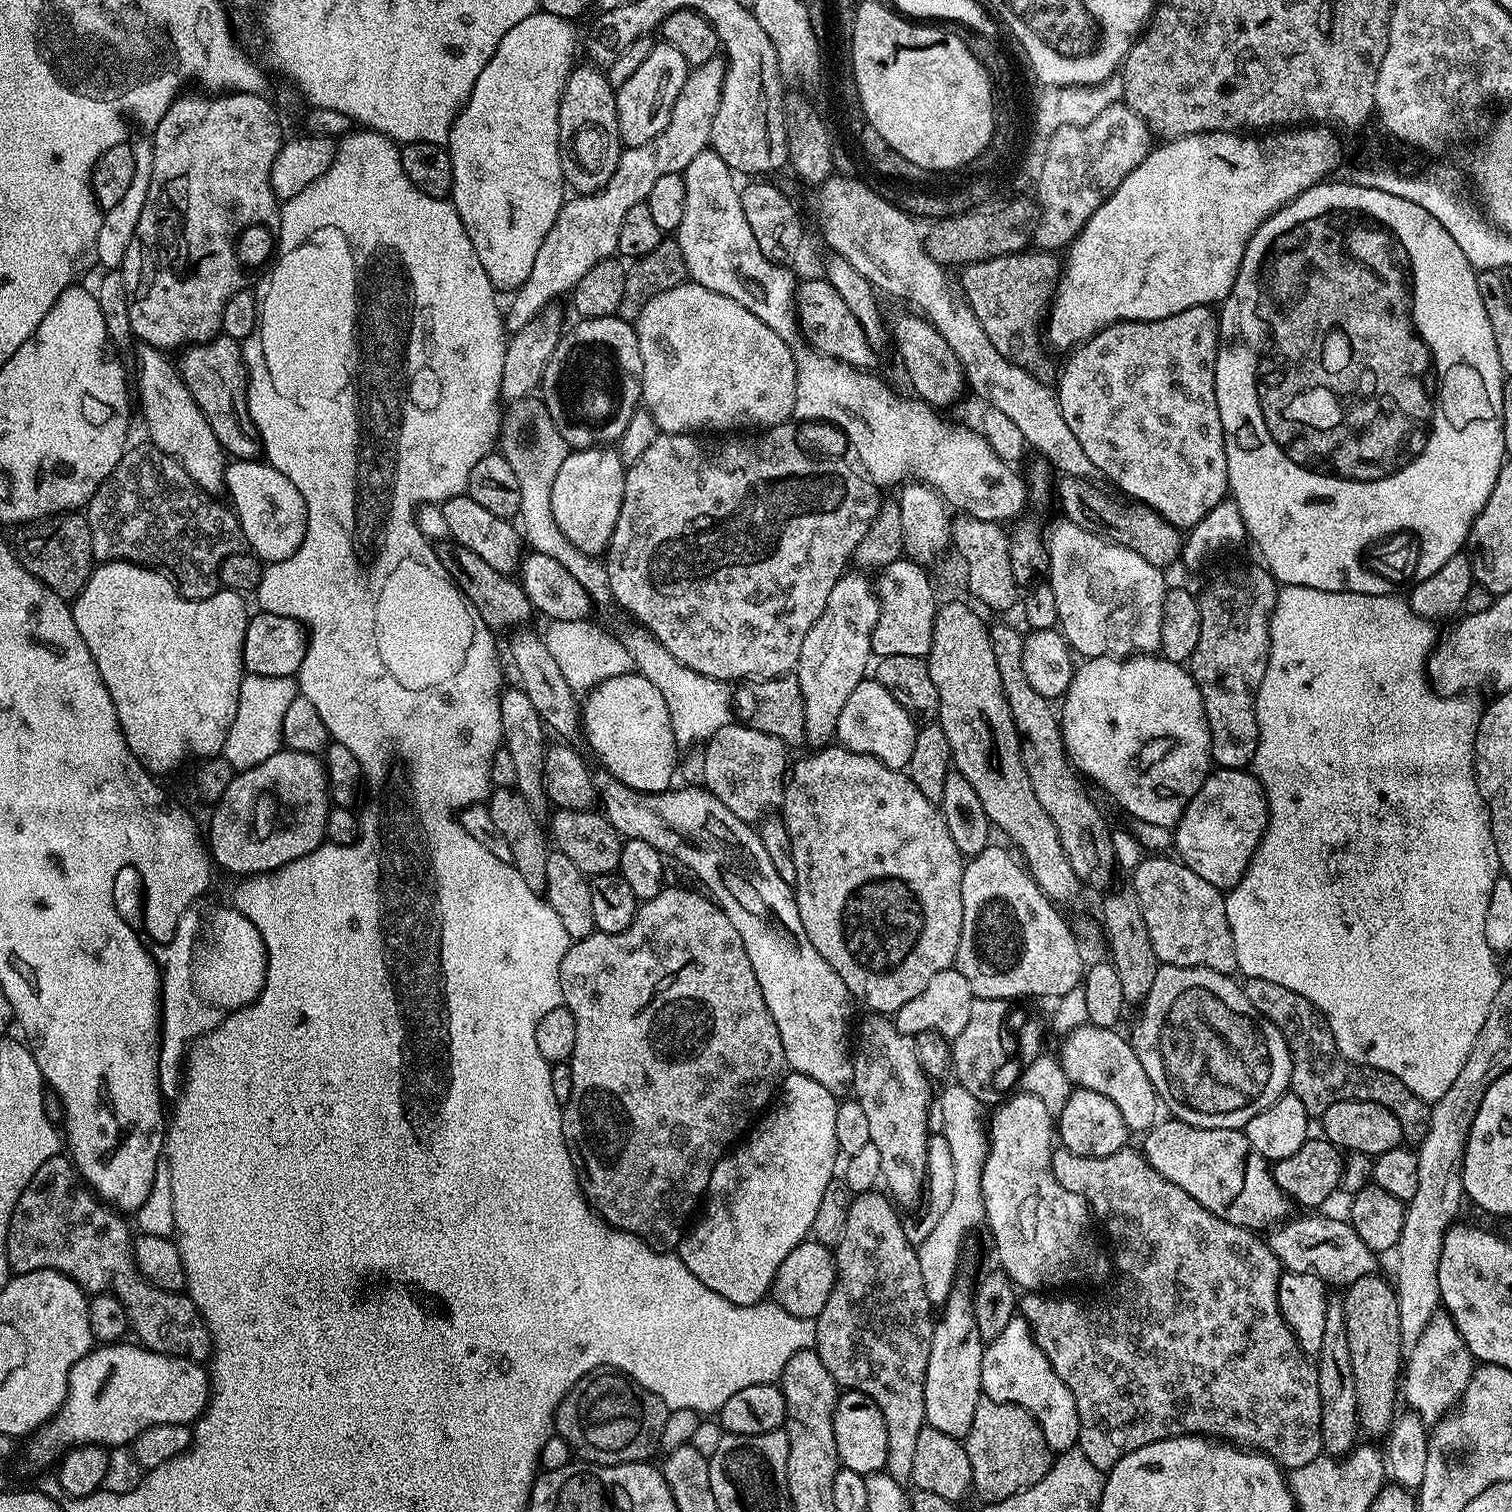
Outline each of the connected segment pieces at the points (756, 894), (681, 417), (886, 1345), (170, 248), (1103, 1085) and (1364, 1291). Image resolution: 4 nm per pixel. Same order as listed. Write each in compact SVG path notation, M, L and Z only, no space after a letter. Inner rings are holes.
M603 766L597 767L597 772L595 769L591 778L599 807L621 838L650 842L650 846L654 846L654 850L665 857L673 856L678 863L685 864L708 887L707 895L720 905L726 918L730 918L734 930L738 930L738 938L742 938L742 946L746 946L750 966L754 966L754 974L758 978L762 998L774 1018L774 1026L778 1026L785 1065L793 1072L806 1074L806 1078L814 1078L814 1082L826 1086L833 1096L843 1097L843 1092L847 1093L852 1086L853 1053L850 1051L850 1036L848 1040L848 987L842 978L838 978L830 962L826 962L826 958L814 950L810 938L806 938L793 885L784 882L778 876L778 871L774 870L770 854L766 854L766 846L762 846L759 831L742 818L730 814L730 810L726 810L726 806L722 806L722 802L718 802L718 798L714 798L714 794L703 786L643 792L618 782L618 778L614 778L614 774L610 774Z
M685 282L650 298L646 306L642 306L640 317L634 321L635 340L642 354L642 370L640 371L640 395L643 407L654 418L661 433L683 432L685 434L704 434L707 428L732 428L728 430L767 430L793 419L794 398L796 397L796 357L793 349L766 322L762 322L746 306L738 306L734 298L726 298L726 294L718 294L714 290L706 290L706 286Z
M879 1191L862 1192L853 1195L850 1214L846 1216L846 1231L843 1232L842 1238L836 1244L834 1255L836 1258L836 1281L834 1290L830 1290L830 1298L826 1298L826 1306L822 1314L816 1317L816 1346L814 1351L818 1358L822 1358L822 1366L830 1370L830 1374L836 1379L837 1385L841 1389L861 1392L874 1402L878 1402L878 1410L882 1410L882 1418L886 1418L886 1444L888 1453L886 1454L886 1471L889 1475L899 1482L911 1481L912 1471L914 1470L914 1449L918 1443L918 1434L926 1427L924 1415L926 1414L926 1362L930 1362L930 1338L934 1327L934 1305L930 1298L926 1298L926 1285L922 1282L922 1270L918 1266L918 1251L911 1240L908 1239L908 1233L904 1222L900 1222L900 1216L897 1205L893 1203L887 1195Z
M229 92L227 94L203 94L204 96L176 97L170 110L158 122L151 133L154 166L150 178L150 190L146 194L146 206L142 206L142 218L138 218L138 230L130 242L130 250L126 250L126 258L122 271L126 278L126 298L130 306L130 326L132 335L137 341L149 344L161 350L168 348L183 349L189 344L204 344L220 332L222 310L226 302L234 294L253 287L254 281L269 267L276 246L280 243L280 210L281 201L277 200L270 186L270 166L274 166L274 158L280 153L282 137L280 137L280 116L276 108L260 92Z
M1084 1024L1059 1041L1058 1059L1069 1085L1094 1090L1110 1098L1110 1102L1118 1106L1122 1122L1126 1122L1129 1133L1143 1134L1158 1120L1156 1087L1150 1082L1131 1043L1125 1037L1123 1040L1118 1033L1110 1028L1100 1028L1097 1024Z
M1380 1274L1363 1276L1358 1282L1347 1285L1343 1293L1344 1318L1346 1322L1346 1342L1350 1348L1350 1366L1354 1366L1354 1390L1356 1391L1356 1414L1358 1424L1372 1436L1383 1437L1392 1427L1394 1417L1397 1415L1396 1400L1398 1404L1398 1385L1402 1380L1402 1361L1406 1350L1402 1346L1402 1330L1398 1330L1398 1302L1396 1289L1380 1277Z

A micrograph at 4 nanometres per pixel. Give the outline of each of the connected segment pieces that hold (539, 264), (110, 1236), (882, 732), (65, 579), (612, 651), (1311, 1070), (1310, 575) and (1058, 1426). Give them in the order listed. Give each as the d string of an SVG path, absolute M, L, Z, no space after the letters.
M723 57L708 59L698 68L692 68L675 99L670 121L660 135L643 146L624 148L619 156L607 186L595 193L580 194L565 201L560 208L550 233L534 258L530 276L513 293L513 300L506 308L504 326L507 333L522 330L547 307L556 296L569 293L586 270L599 261L611 259L616 253L618 229L630 207L647 201L650 188L665 174L683 173L683 170L705 151L711 143L714 114L721 100L727 63Z
M67 1155L51 1156L38 1166L34 1178L22 1190L10 1218L6 1234L6 1258L13 1273L33 1272L34 1270L54 1270L66 1274L86 1294L111 1292L122 1302L128 1315L131 1335L143 1347L152 1352L167 1356L181 1356L187 1360L204 1362L212 1355L212 1332L207 1322L186 1294L167 1292L150 1283L138 1270L134 1251L134 1232L123 1220L121 1213L112 1205L104 1203L77 1173Z
M866 678L854 686L850 698L846 698L842 714L838 714L835 739L852 752L873 756L886 766L904 770L910 762L910 754L914 754L917 731L917 721L912 719L909 712L902 710L898 702L894 702L894 694L890 694L890 690L886 690L886 686L882 686L876 679Z
M57 512L54 516L46 516L43 520L37 520L21 527L14 540L14 551L16 559L20 561L22 567L35 578L42 581L47 588L54 590L63 600L73 601L76 595L86 586L94 567L92 559L92 539L90 538L90 526L87 515L75 512Z
M591 619L575 620L574 622L551 621L548 629L542 632L544 645L550 650L554 662L562 670L562 678L570 682L572 691L577 694L587 694L615 676L624 676L633 671L632 659L615 635L612 636Z
M1247 978L1242 987L1246 998L1250 998L1250 1006L1254 1006L1254 1010L1258 1010L1258 1014L1266 1017L1282 1034L1292 1059L1290 1090L1302 1101L1302 1106L1306 1106L1309 1117L1323 1116L1327 1108L1334 1106L1334 1102L1378 1102L1378 1106L1386 1106L1386 1110L1398 1118L1409 1145L1419 1146L1422 1143L1430 1130L1432 1110L1429 1101L1406 1090L1406 1086L1402 1086L1402 1082L1398 1082L1392 1074L1347 1060L1338 1050L1322 1013L1302 998L1302 994L1294 994L1294 990L1278 986L1278 982L1266 982L1266 978Z
M1321 182L1310 190L1298 194L1285 208L1278 209L1273 216L1268 216L1262 226L1250 238L1244 248L1242 262L1238 266L1238 274L1234 278L1234 286L1230 294L1218 308L1220 325L1220 345L1216 348L1216 365L1214 366L1214 386L1218 398L1218 414L1224 431L1224 449L1226 450L1226 466L1228 467L1228 491L1230 499L1236 503L1242 514L1244 531L1249 541L1256 543L1263 563L1272 577L1284 586L1310 586L1314 590L1327 592L1357 592L1371 596L1395 596L1411 589L1413 584L1426 582L1430 574L1435 574L1450 558L1461 555L1467 545L1468 532L1478 518L1482 506L1486 506L1486 498L1490 498L1490 490L1494 490L1494 482L1498 478L1500 468L1506 462L1504 451L1504 423L1502 422L1502 394L1504 393L1505 375L1498 362L1498 350L1494 347L1494 334L1490 330L1490 318L1486 318L1486 306L1482 306L1482 294L1478 294L1476 281L1477 269L1462 254L1458 242L1446 234L1446 230L1422 206L1414 202L1406 202L1406 198L1398 198L1394 194L1386 194L1386 190L1374 190L1355 182L1349 184L1332 184Z
M1014 1318L1002 1330L1002 1334L998 1334L998 1338L985 1343L980 1391L987 1399L996 1400L1000 1404L1017 1404L1025 1408L1038 1422L1049 1452L1061 1454L1077 1447L1080 1423L1074 1394L1070 1394L1066 1382L1054 1374L1050 1362L1037 1346L1023 1318Z

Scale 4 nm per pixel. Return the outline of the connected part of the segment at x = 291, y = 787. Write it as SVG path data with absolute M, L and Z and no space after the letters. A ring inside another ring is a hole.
M281 750L266 762L258 762L253 768L237 771L230 786L215 801L212 825L206 828L206 843L211 859L219 868L238 874L237 876L260 875L273 872L325 843L326 818L330 807L328 776L324 772L324 761L311 752Z

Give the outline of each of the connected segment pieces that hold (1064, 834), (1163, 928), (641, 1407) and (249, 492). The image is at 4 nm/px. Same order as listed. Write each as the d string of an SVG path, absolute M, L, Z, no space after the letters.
M993 623L988 633L990 646L994 646L994 662L998 662L998 678L1002 678L1002 690L1014 718L1014 730L1020 739L1022 766L1026 766L1026 774L1030 774L1034 795L1038 797L1042 810L1050 814L1050 822L1054 822L1058 830L1062 850L1066 850L1066 858L1070 858L1074 874L1085 885L1107 889L1108 879L1112 876L1112 859L1116 856L1112 849L1112 832L1099 808L1088 797L1087 790L1080 785L1081 777L1064 751L1064 735L1053 701L1042 698L1042 694L1038 694L1038 690L1034 690L1026 679L1022 670L1024 636L1008 624Z
M1152 854L1141 862L1132 876L1130 890L1142 910L1142 922L1150 934L1150 946L1160 964L1183 968L1209 968L1232 974L1237 971L1234 942L1224 909L1225 893L1198 878L1179 859Z
M618 1368L587 1372L556 1408L555 1435L562 1437L581 1461L590 1464L635 1464L657 1451L670 1409L650 1390Z
M260 458L233 459L224 469L224 487L240 523L243 543L252 555L261 562L285 560L300 548L306 534L308 511L302 494L298 494L298 486L294 486L286 474Z

